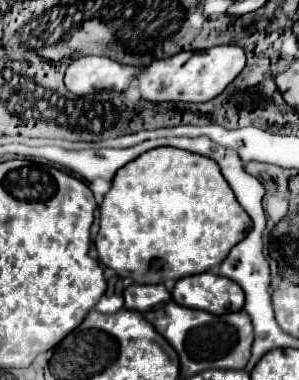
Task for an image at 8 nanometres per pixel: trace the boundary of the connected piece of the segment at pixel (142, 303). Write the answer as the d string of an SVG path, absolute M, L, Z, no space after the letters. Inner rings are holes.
M130 285L124 289L124 307L134 311L150 311L170 301L170 291L164 285Z

